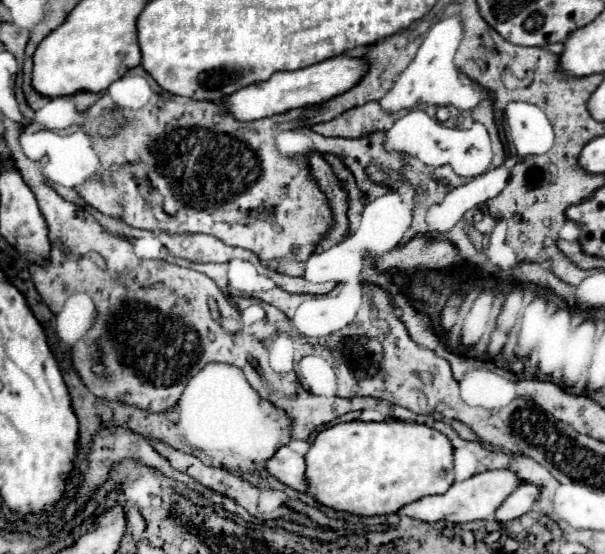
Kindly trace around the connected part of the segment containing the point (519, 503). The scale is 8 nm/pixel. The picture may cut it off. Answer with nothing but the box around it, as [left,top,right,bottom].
[494,484,540,522]

